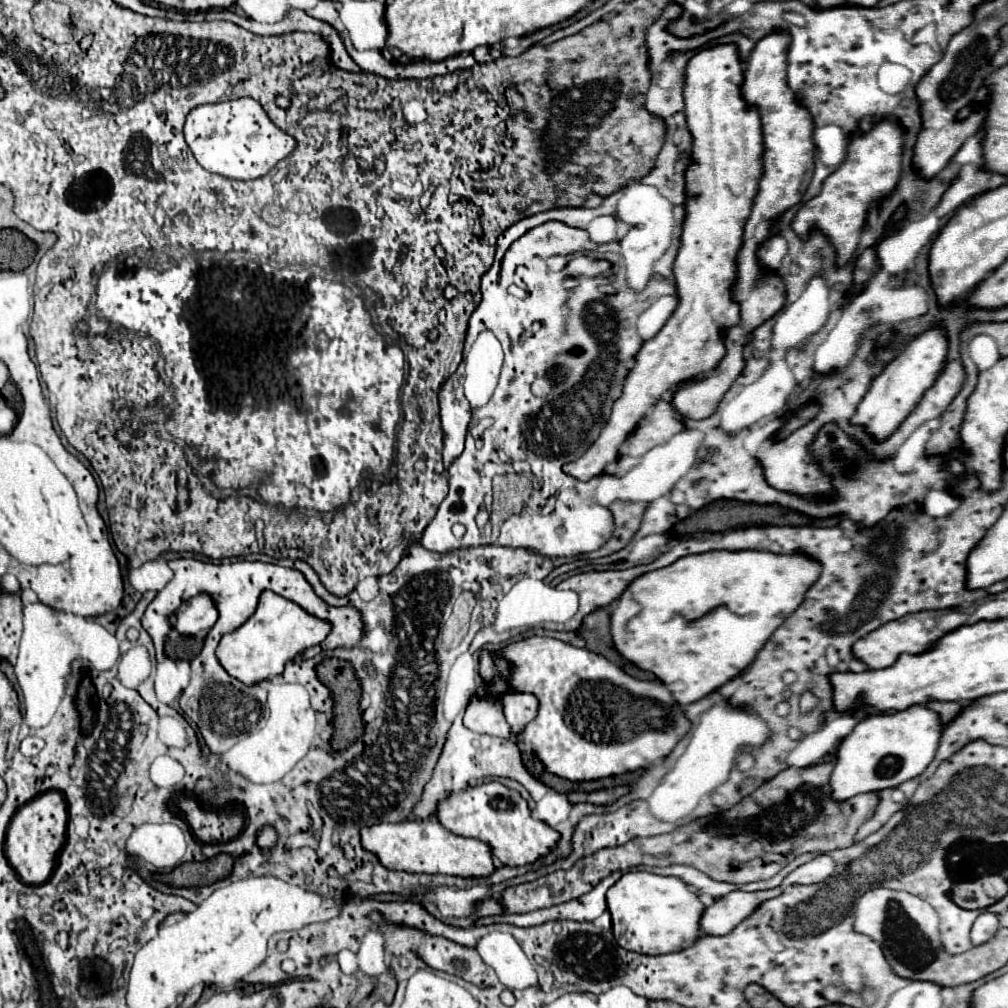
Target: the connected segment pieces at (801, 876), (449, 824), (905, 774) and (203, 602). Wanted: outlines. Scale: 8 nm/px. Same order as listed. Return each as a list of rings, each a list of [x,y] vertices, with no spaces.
[[[818,855],[816,859],[812,859],[810,863],[798,867],[796,871],[792,871],[788,877],[786,877],[786,883],[794,885],[794,883],[822,883],[824,879],[828,879],[832,873],[834,873],[834,859],[830,855]]]
[[[490,781],[466,791],[448,795],[438,805],[440,823],[454,835],[474,837],[492,847],[492,855],[498,857],[508,867],[522,867],[546,857],[556,845],[560,833],[544,821],[536,821],[530,813],[528,801],[522,795],[502,783]]]
[[[926,705],[864,717],[838,747],[836,767],[830,779],[834,799],[844,801],[860,793],[878,793],[918,777],[932,763],[940,733],[940,715]]]
[[[206,593],[184,601],[176,613],[176,629],[182,635],[196,635],[200,631],[210,631],[218,619],[218,609],[214,599]]]

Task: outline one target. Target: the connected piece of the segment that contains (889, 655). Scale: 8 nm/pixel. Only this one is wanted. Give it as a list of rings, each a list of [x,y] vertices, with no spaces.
[[[920,611],[920,613],[910,613],[906,617],[900,617],[898,621],[890,621],[882,627],[878,627],[876,631],[868,633],[866,637],[858,639],[852,647],[854,655],[864,661],[866,665],[870,665],[872,669],[886,669],[890,665],[894,665],[894,661],[902,655],[902,653],[926,653],[926,649],[930,649],[930,645],[934,645],[934,641],[938,641],[938,637],[942,637],[942,629],[934,627],[928,631],[928,623],[936,623],[936,619],[942,615],[942,611],[930,613],[930,611]]]

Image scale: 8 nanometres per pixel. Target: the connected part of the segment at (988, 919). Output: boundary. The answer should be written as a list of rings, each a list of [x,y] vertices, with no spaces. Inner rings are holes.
[[[982,913],[974,925],[972,925],[972,933],[970,933],[970,939],[974,945],[982,945],[986,943],[990,937],[994,937],[994,933],[1000,929],[1000,921],[998,921],[998,915],[994,913]]]

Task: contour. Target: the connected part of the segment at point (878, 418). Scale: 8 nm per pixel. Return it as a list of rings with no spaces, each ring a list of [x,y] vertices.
[[[938,329],[926,331],[918,335],[916,339],[910,339],[904,345],[904,349],[872,381],[868,393],[864,395],[864,399],[860,401],[852,417],[852,423],[864,425],[866,431],[878,439],[886,439],[906,419],[906,415],[916,407],[922,393],[936,381],[938,373],[944,367],[946,351],[948,351],[946,337]]]

